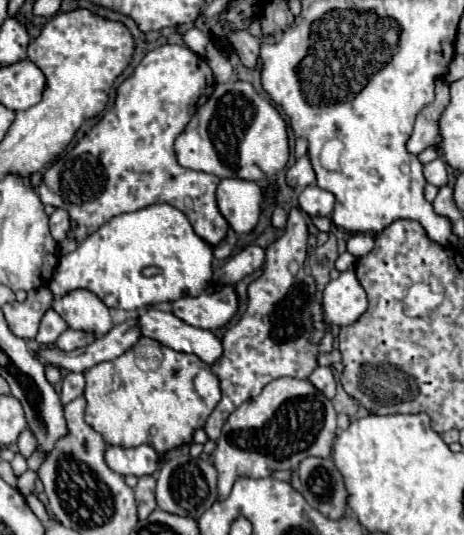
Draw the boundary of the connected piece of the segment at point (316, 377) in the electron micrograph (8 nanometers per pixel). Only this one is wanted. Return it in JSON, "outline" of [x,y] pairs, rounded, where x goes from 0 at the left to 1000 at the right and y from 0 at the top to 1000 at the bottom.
{"outline":[[[681,686],[668,701],[664,701],[664,712],[685,727],[694,731],[707,746],[716,746],[724,738],[724,712],[720,712],[720,701],[716,701],[716,690],[711,686]]]}

